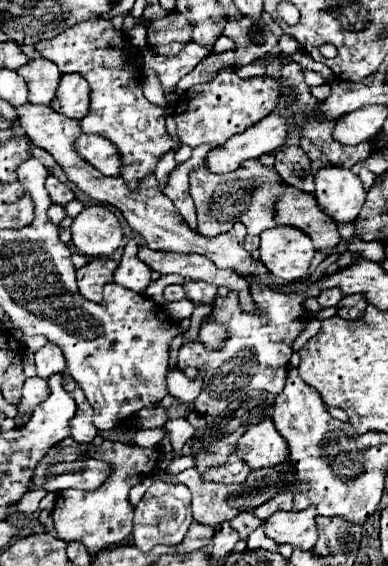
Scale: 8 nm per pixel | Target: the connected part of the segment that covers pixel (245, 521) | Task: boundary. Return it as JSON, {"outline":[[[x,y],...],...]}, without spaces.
{"outline":[[[242,511],[238,517],[234,517],[234,519],[230,521],[230,525],[234,525],[234,529],[240,533],[240,539],[242,539],[242,541],[246,541],[248,535],[250,535],[254,529],[260,527],[260,523],[262,523],[262,521],[256,519],[254,513],[246,513],[246,511]]]}

